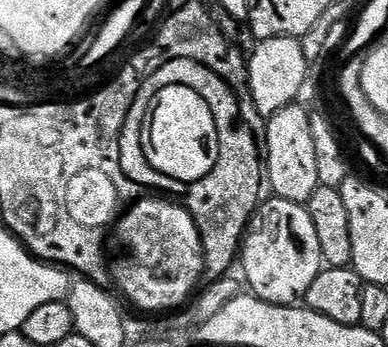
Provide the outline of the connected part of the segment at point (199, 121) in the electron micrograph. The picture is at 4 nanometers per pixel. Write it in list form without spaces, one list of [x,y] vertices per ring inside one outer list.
[[[165,88],[153,100],[142,128],[142,148],[152,168],[163,176],[192,184],[203,180],[219,160],[219,139],[207,104],[191,88]]]

